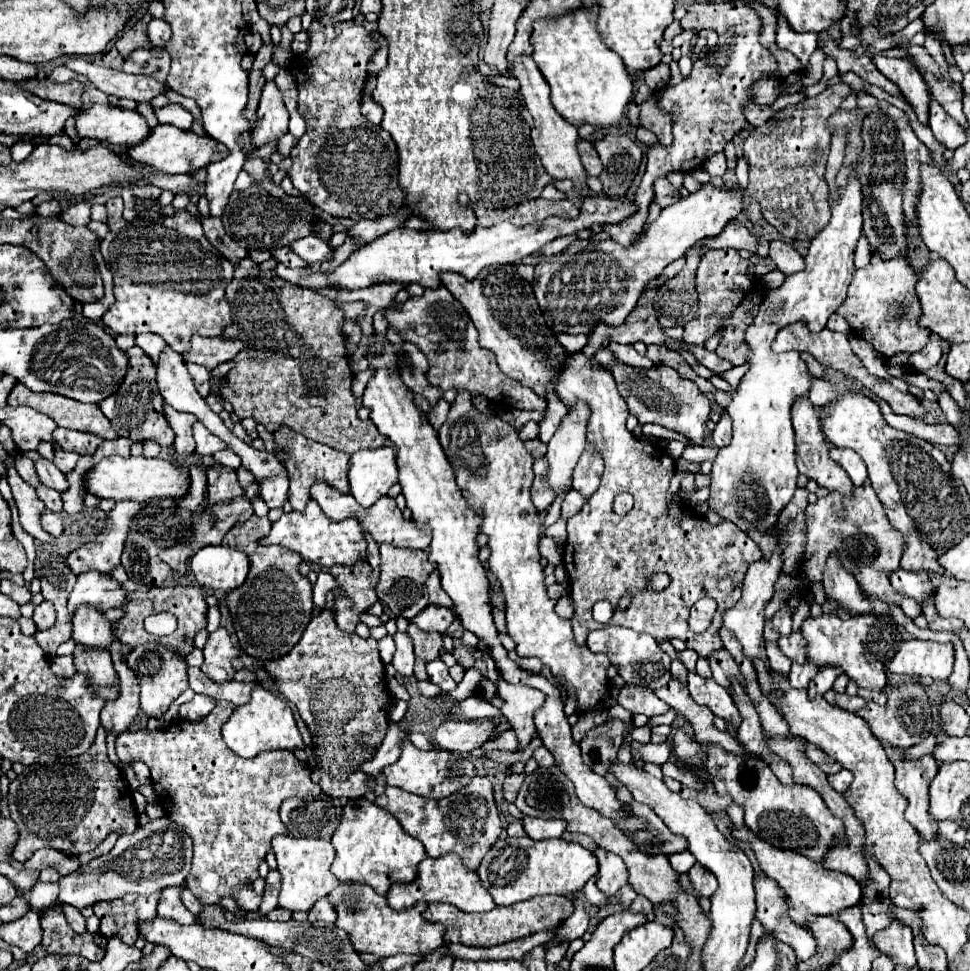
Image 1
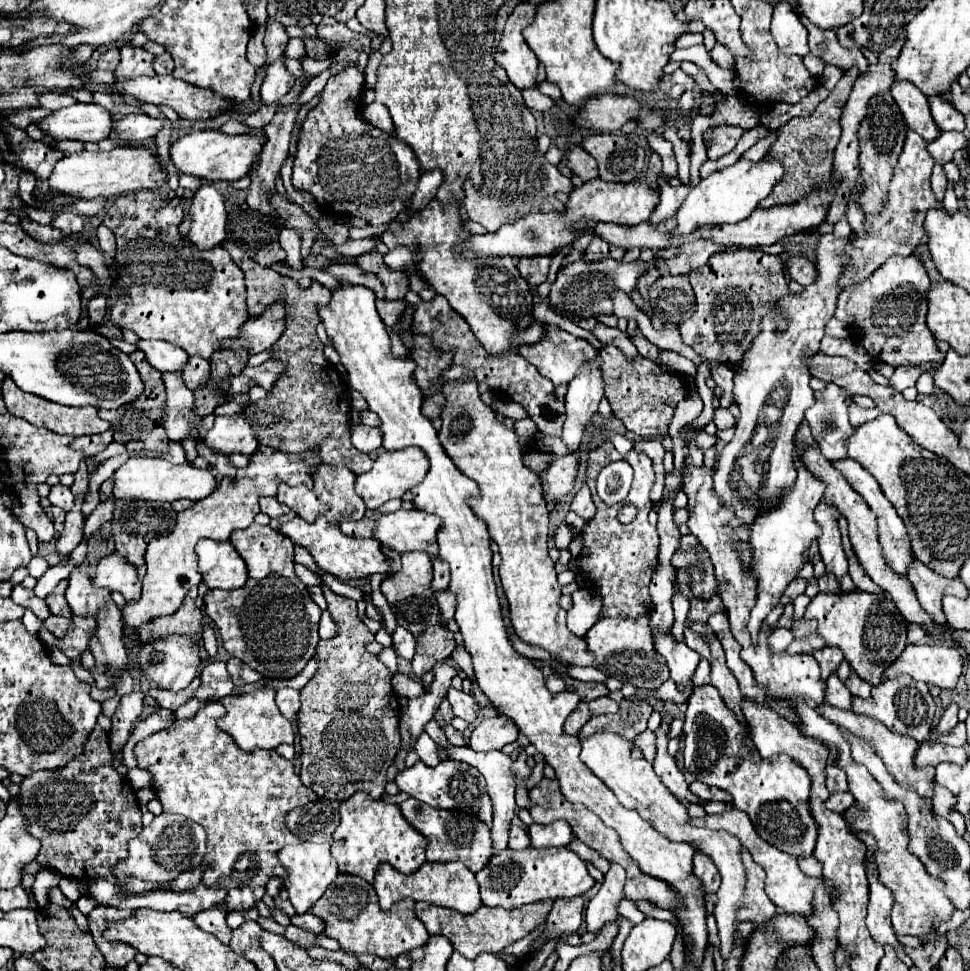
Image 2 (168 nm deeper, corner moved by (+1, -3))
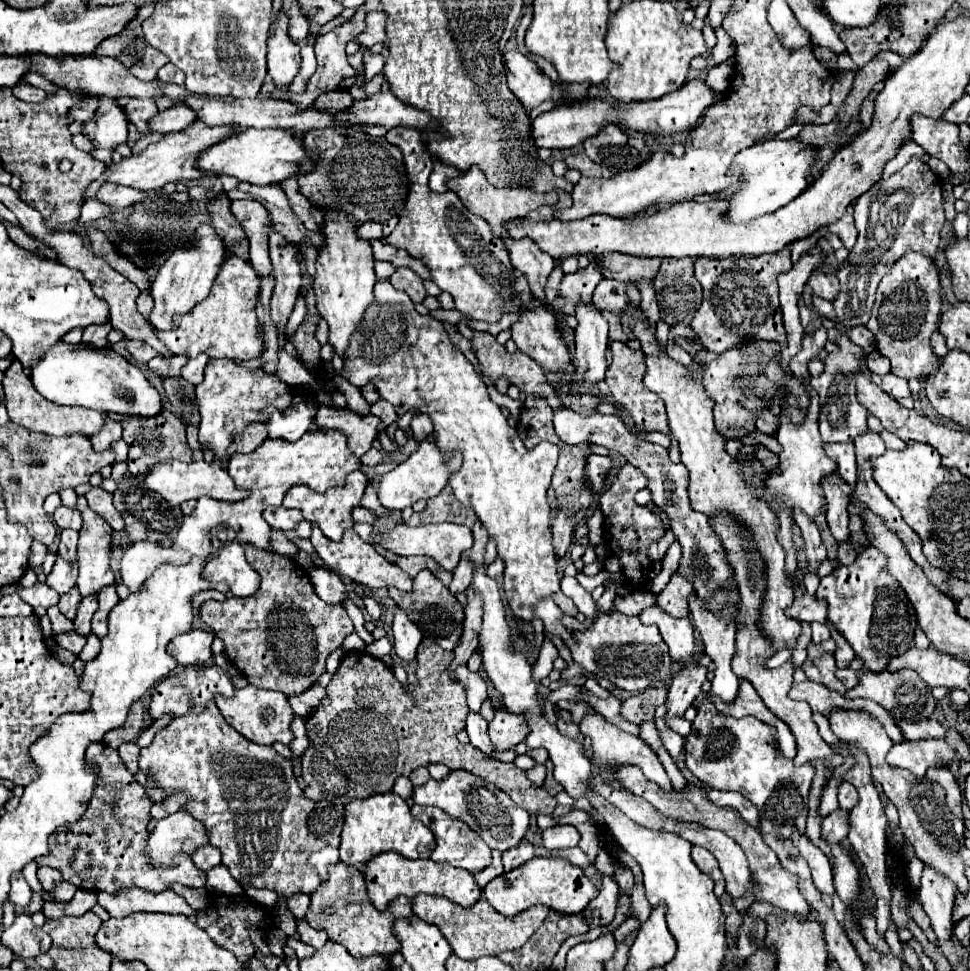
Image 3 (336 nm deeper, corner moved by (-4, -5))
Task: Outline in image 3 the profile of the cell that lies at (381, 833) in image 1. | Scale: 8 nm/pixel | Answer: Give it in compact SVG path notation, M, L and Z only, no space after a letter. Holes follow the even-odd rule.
M393 791L371 795L359 801L355 799L345 805L345 827L339 845L341 861L345 865L355 865L357 869L363 869L363 863L369 857L383 851L397 851L399 855L407 855L409 859L429 859L433 849L435 839L431 829L415 819L409 811L409 805Z

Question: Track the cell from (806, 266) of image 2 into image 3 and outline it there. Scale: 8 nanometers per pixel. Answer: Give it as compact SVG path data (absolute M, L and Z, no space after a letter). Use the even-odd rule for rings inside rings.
M813 273L809 279L809 287L813 293L825 301L835 301L839 293L839 281L835 275L825 275L825 273Z

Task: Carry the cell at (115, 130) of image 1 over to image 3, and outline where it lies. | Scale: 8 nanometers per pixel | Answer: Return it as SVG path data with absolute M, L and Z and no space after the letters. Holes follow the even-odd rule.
M173 103L169 109L157 113L151 119L151 131L157 133L171 133L171 131L183 131L195 121L195 111L187 107L187 103Z

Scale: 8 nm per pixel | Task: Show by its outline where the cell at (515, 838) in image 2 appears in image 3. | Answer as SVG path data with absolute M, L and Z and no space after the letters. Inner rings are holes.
M525 839L519 847L515 847L515 849L511 849L511 851L505 851L505 853L501 855L501 859L503 859L503 869L505 869L505 873L507 873L507 871L513 871L515 867L519 867L519 865L523 865L525 861L533 859L533 845Z

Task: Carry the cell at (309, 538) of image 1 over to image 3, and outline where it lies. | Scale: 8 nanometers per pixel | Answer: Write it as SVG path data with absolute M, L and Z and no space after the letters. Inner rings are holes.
M313 525L313 533L311 533L311 543L315 547L315 551L319 553L319 557L325 561L325 565L331 569L331 571L337 571L341 577L347 577L359 585L367 585L371 589L379 589L379 587L397 587L397 589L403 589L403 591L411 591L411 577L401 571L395 563L389 563L383 555L379 555L369 543L365 543L353 529L345 531L343 539L341 541L331 541L331 539L325 539L325 535L321 533L319 527Z

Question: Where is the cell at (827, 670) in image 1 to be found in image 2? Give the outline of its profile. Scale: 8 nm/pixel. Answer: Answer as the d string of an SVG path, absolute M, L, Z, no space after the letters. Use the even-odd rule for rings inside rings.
M824 647L824 649L820 649L820 651L816 651L816 653L814 653L814 659L818 661L818 665L820 665L820 669L822 669L820 679L822 679L822 681L826 681L832 673L836 673L838 665L844 661L844 655L842 655L842 651L840 651L840 649Z

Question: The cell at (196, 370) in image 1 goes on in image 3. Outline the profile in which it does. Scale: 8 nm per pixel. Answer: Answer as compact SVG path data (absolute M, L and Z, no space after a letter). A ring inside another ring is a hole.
M199 353L197 357L189 359L181 369L181 377L193 385L199 385L203 381L203 371L205 371L207 361L209 361L209 357L205 353Z

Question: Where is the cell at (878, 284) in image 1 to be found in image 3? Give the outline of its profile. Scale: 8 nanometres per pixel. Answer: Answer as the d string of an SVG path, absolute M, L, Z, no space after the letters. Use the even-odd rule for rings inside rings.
M915 251L905 253L881 279L871 319L865 325L875 333L879 353L891 361L891 373L903 379L925 379L935 367L939 367L939 357L929 345L929 337L939 323L939 313L941 285L933 259Z

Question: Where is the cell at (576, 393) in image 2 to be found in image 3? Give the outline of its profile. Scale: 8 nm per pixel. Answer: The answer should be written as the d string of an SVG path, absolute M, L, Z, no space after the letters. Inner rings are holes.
M579 303L575 309L579 321L575 329L575 367L585 367L585 383L593 387L605 377L605 351L607 351L607 319L593 303Z

